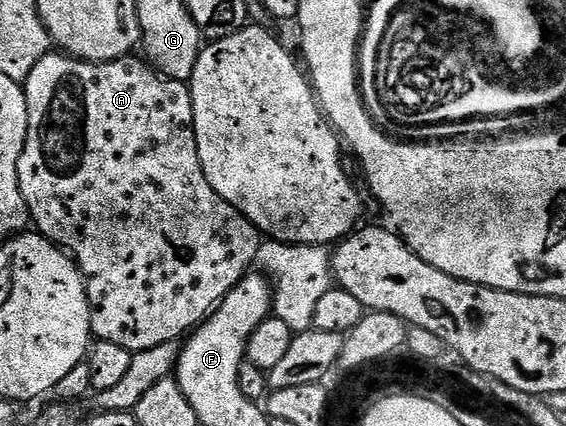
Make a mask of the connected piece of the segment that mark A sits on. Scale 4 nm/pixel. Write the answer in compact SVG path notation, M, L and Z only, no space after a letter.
M51 50L44 58L40 58L40 62L32 66L32 74L28 74L24 85L28 106L28 138L24 142L24 150L18 163L20 194L26 203L29 219L38 227L35 229L41 235L74 257L83 276L86 277L91 333L98 340L116 342L116 346L124 346L124 350L132 354L148 350L152 346L160 346L164 342L178 340L196 329L255 267L257 252L264 241L257 226L228 202L224 202L224 198L220 198L220 194L212 190L208 178L204 178L196 146L189 83L184 80L169 80L167 76L151 67L145 59L137 60L136 57L137 55L131 54L118 60L87 62L76 60L58 50Z

